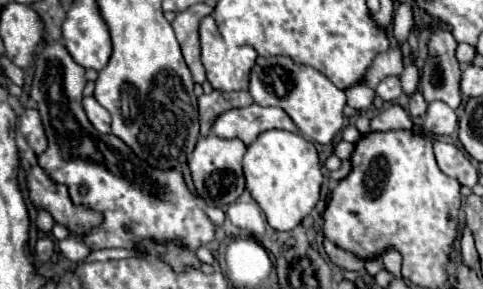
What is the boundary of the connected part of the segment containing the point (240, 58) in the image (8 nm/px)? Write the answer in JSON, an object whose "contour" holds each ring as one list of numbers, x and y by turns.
{"contour":[[205,16,199,26,201,60,207,70,207,80,215,90,233,92,249,88,249,72,257,52,251,46,229,46,221,38,215,20]]}

